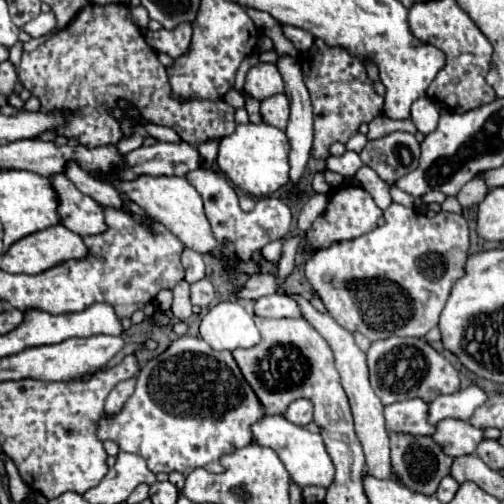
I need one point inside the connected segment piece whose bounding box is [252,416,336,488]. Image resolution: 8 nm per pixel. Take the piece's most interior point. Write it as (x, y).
(304, 455)

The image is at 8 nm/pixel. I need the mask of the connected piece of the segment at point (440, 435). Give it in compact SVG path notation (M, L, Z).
M446 418L436 424L434 440L444 448L444 452L452 458L472 454L482 440L484 430L472 426L468 420Z

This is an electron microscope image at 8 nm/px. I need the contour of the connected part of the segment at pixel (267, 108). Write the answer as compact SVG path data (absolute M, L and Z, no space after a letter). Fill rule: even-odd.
M276 94L276 96L270 96L266 98L262 104L260 104L260 114L264 118L266 124L270 126L276 126L280 130L286 128L288 124L288 98L286 94Z

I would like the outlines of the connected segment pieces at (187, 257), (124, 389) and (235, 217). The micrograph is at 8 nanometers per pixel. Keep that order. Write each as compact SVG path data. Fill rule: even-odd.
M184 248L184 252L180 254L180 260L184 264L184 270L186 270L186 282L198 282L200 278L204 278L204 262L202 262L202 256L190 248Z
M132 376L132 378L128 378L128 380L124 380L124 382L120 382L120 384L116 384L116 388L108 394L108 398L106 398L106 414L110 416L110 414L116 414L120 408L122 408L122 404L128 400L128 396L134 392L134 384L136 384L136 378Z
M196 168L196 170L188 172L184 178L196 188L196 192L200 192L200 198L204 202L204 214L208 216L212 234L222 244L232 242L234 258L238 258L238 260L252 260L252 256L264 244L284 236L284 232L288 232L292 226L292 210L280 198L260 198L252 212L244 212L238 206L238 196L236 196L234 188L228 184L228 180L222 174L218 174L214 170L206 170L206 168Z

